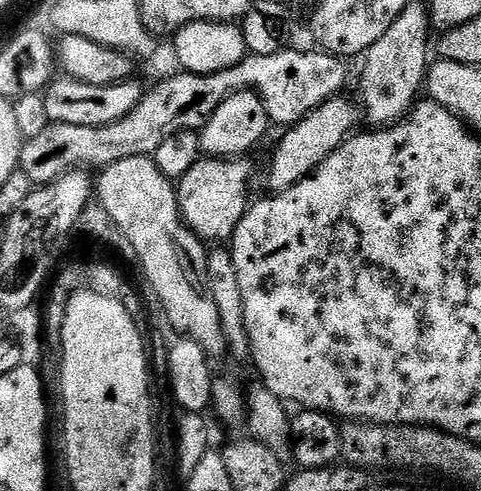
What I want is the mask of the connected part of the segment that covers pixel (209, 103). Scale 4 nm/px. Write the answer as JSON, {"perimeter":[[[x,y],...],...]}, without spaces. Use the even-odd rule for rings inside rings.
{"perimeter":[[[287,49],[280,53],[268,53],[267,55],[251,55],[247,53],[242,60],[228,69],[220,69],[218,73],[188,73],[179,70],[178,75],[170,75],[162,79],[154,88],[143,94],[141,101],[120,121],[109,123],[103,127],[89,127],[88,125],[64,125],[52,123],[48,129],[43,129],[36,137],[25,140],[22,144],[22,152],[18,158],[18,166],[21,174],[26,174],[34,182],[34,185],[54,183],[61,175],[75,169],[101,169],[112,165],[116,161],[124,161],[124,157],[140,157],[141,155],[153,156],[156,149],[160,149],[160,141],[164,137],[172,137],[177,131],[198,131],[210,120],[212,113],[216,113],[218,106],[228,96],[235,95],[237,91],[255,91],[264,101],[264,109],[268,113],[271,124],[282,123],[283,128],[288,128],[294,123],[299,123],[304,116],[312,113],[324,101],[339,96],[342,86],[346,83],[346,67],[341,58],[330,54],[329,51],[313,49],[314,51],[293,51]]]}

